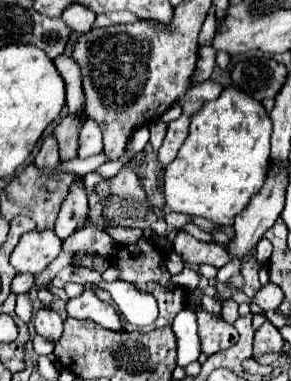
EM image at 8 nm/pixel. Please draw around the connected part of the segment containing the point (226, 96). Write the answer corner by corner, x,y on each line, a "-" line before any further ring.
224,86
220,96
212,102
204,102
204,106
190,116
190,132
184,144
178,150
174,162
166,166
164,194
166,194
166,212
184,212
188,216
202,216
212,220
214,224
232,224
234,216
240,214
258,194
258,188
266,182
268,164
270,164
270,134
272,120
264,110
262,102
250,98
250,94

